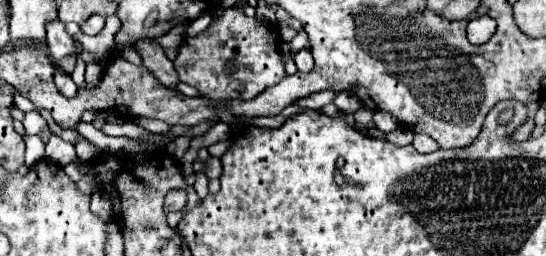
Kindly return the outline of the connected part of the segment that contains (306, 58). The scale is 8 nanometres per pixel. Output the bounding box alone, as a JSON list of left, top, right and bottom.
[294,48,314,72]

